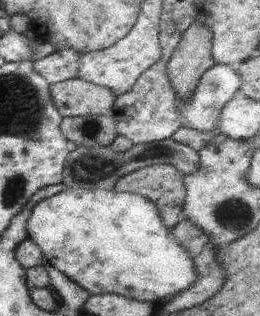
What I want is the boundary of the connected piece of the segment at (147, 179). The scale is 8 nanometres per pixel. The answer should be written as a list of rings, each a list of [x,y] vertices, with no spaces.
[[[169,164],[149,166],[118,178],[113,191],[139,194],[151,200],[165,228],[175,228],[186,220],[183,212],[185,186],[183,176]]]

